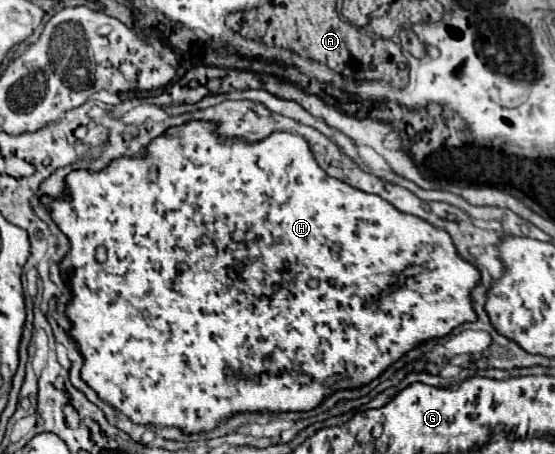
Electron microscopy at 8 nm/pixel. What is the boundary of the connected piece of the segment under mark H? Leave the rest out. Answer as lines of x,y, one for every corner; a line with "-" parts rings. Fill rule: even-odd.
196,119
194,123
182,123
182,127
170,127
166,135
152,139
138,157
118,157
100,171
70,171
64,177
64,187
70,199
42,195
40,203
48,207
52,221
70,241
70,251
60,261
60,273
72,291
72,299
66,305
66,317
70,321
68,335
78,343
80,355
84,357
80,377
102,401
122,411
136,425
180,427
182,433
194,435
212,431
218,423
236,413
312,411
340,389
368,385
420,343
446,337
458,325
478,319
472,307
472,289
480,283
480,271
454,251
450,235
416,215
398,211
380,195
358,191
356,187
326,175
326,171
318,167
310,143
302,135
290,131
274,131
274,135
258,139
258,143
246,143
246,139
222,139
214,131
214,123
-
274,237
280,239
278,245
274,244
-
334,243
340,243
338,259
332,259
330,253
-
100,245
106,247
108,259
106,263
96,265
94,255
-
238,259
246,259
242,277
234,277
232,273
232,265
236,265
-
178,261
188,261
190,269
178,273
-
272,283
280,283
280,291
270,299
-
228,355
240,355
240,369
234,371
234,365
228,363

